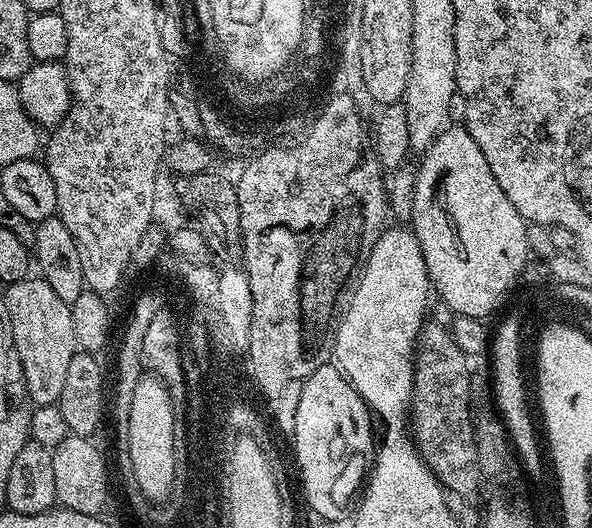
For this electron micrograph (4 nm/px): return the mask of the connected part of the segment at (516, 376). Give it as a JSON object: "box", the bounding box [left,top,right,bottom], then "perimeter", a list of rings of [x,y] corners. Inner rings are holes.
{"box":[489,315,541,472],"perimeter":[[[505,315],[499,320],[498,325],[497,323],[493,325],[489,341],[490,378],[496,378],[496,374],[498,374],[498,380],[492,385],[492,388],[500,388],[500,406],[496,411],[501,416],[502,424],[506,428],[506,434],[517,453],[521,467],[526,472],[530,472],[541,466],[541,462],[536,462],[536,450],[539,448],[540,434],[532,434],[532,429],[536,425],[527,419],[525,401],[522,399],[522,387],[524,380],[528,377],[528,370],[522,365],[524,345],[520,340],[520,322]]]}

